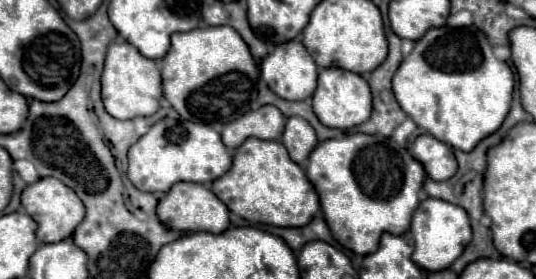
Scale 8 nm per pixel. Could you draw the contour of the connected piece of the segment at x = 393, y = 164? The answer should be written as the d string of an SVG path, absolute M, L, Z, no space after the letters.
M354 133L354 135L344 135L340 139L320 141L310 153L310 159L306 163L306 175L320 195L320 205L324 211L324 219L332 231L332 237L344 249L360 255L374 253L378 249L382 233L402 235L404 231L408 231L412 213L420 203L418 193L426 179L424 167L410 153L406 167L402 149L396 141L382 135L366 135L366 133Z

